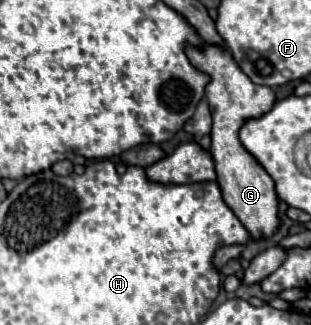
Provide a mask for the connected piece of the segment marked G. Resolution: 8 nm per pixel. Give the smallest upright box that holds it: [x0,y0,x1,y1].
[185,42,279,238]

